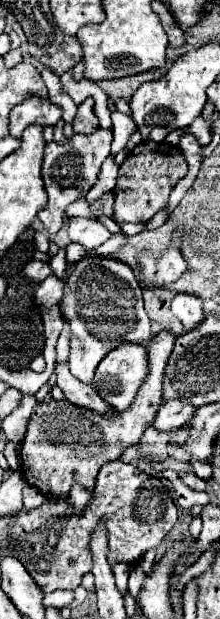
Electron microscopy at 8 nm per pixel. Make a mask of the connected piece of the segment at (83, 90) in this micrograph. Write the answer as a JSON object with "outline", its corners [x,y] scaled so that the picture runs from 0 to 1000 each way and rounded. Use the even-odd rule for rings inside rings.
{"outline":[[[309,113],[300,120],[282,120],[273,132],[282,132],[291,145],[327,155],[350,170],[368,168],[368,158],[427,158],[427,165],[436,165],[436,187],[455,191],[455,204],[464,207],[500,207],[509,204],[500,178],[482,171],[491,152],[436,132],[418,132],[418,129],[364,129],[364,132],[345,132],[336,129],[336,113]]]}

